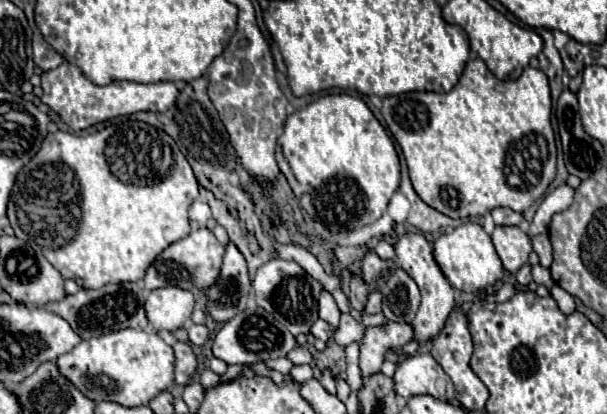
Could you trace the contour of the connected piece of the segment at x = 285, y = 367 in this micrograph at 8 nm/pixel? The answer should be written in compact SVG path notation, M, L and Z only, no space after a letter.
M280 358L280 360L268 360L265 362L270 368L282 372L284 376L290 378L290 368L292 368L292 362L288 358Z

